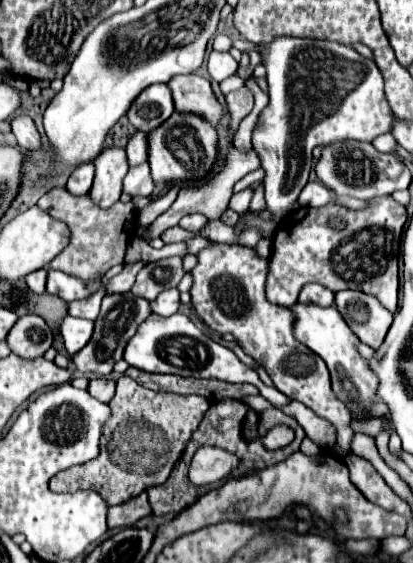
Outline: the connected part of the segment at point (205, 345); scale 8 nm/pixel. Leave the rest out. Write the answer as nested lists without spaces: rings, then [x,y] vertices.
[[[151,314],[143,324],[139,324],[137,334],[127,342],[123,358],[145,372],[163,372],[163,374],[177,374],[177,376],[193,376],[193,378],[217,378],[223,382],[233,382],[233,384],[255,384],[261,394],[271,400],[275,406],[287,404],[289,398],[281,394],[277,388],[267,388],[257,372],[247,368],[229,348],[213,342],[207,334],[203,334],[187,316],[183,314],[173,314],[169,318],[155,316]]]

